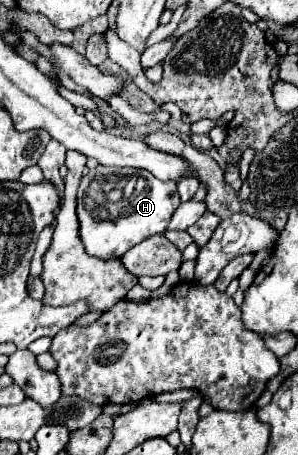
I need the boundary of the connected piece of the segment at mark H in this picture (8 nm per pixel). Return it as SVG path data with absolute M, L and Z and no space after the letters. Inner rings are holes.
M97 166L95 170L87 170L81 178L77 192L77 218L79 218L79 236L89 252L95 258L109 260L121 258L131 246L141 240L163 234L169 226L169 218L181 204L177 184L161 182L147 170L135 168L107 168ZM113 188L121 190L121 196ZM113 198L121 198L113 202Z

